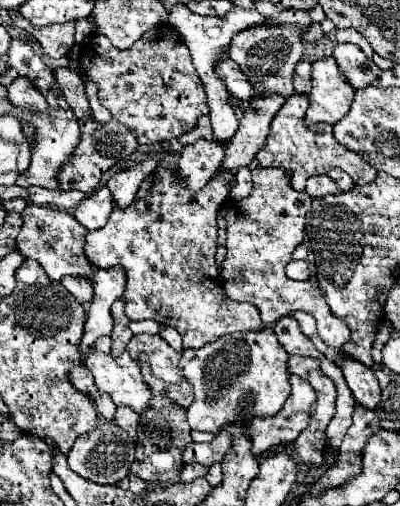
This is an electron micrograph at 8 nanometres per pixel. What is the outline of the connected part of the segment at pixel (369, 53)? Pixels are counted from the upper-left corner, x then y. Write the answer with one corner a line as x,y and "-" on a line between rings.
351,28
351,30
337,30
337,42
351,42
351,44
357,44
363,52
365,52
365,56
367,58
373,58
373,48
371,48
371,44
359,34
359,32
355,32
355,28

